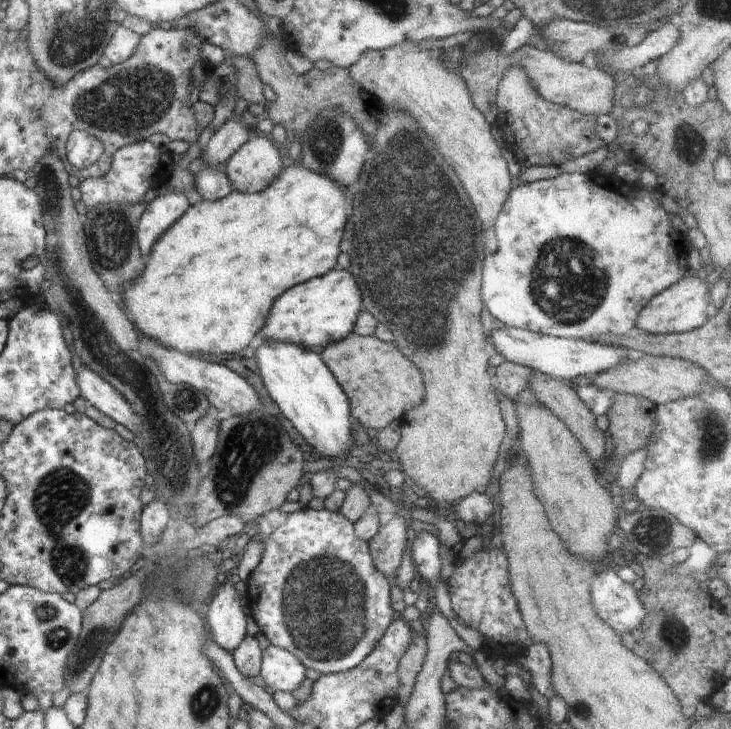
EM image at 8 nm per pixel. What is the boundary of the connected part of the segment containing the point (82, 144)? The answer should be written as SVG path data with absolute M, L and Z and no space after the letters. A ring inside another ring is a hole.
M74 131L70 134L66 144L66 159L70 165L82 168L94 166L101 158L103 145L94 136L83 131Z

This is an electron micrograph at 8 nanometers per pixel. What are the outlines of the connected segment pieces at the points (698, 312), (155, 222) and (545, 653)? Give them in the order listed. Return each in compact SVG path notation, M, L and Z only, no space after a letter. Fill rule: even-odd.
M706 273L695 277L687 275L662 293L656 294L648 305L642 308L636 320L636 328L647 333L684 333L703 326L709 320L713 308L710 290L707 288L708 281Z
M170 190L147 204L136 232L137 246L143 258L149 257L154 244L187 212L189 206L184 194Z
M544 642L532 643L519 662L530 672L530 679L536 690L547 700L556 696L556 691L550 685L550 670L552 669L549 650Z

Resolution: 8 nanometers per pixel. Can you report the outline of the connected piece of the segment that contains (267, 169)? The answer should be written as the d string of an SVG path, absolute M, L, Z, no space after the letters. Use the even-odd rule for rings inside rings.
M262 136L249 138L227 163L227 178L232 189L240 193L258 193L265 190L283 170L275 143Z

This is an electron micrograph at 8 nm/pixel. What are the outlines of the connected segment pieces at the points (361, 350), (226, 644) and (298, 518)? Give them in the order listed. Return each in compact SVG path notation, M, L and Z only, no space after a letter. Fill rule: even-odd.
M351 333L327 345L318 355L346 394L349 414L371 433L399 420L408 410L424 401L425 387L420 370L406 356L402 356L396 346L380 341L374 335L359 336Z
M222 583L217 588L206 612L206 628L211 640L232 654L247 636L242 597L237 594L233 583Z
M310 507L303 508L300 512L285 514L279 509L272 510L257 519L258 533L263 544L264 553L260 564L252 570L246 581L246 594L250 615L256 622L259 632L270 641L270 645L291 652L291 654L305 667L320 672L321 675L342 673L353 670L362 660L372 652L378 645L380 638L386 633L388 626L398 617L391 606L391 585L387 577L375 568L372 556L369 552L369 542L361 540L355 534L353 523L347 520L338 511L328 511L327 509L313 510Z

